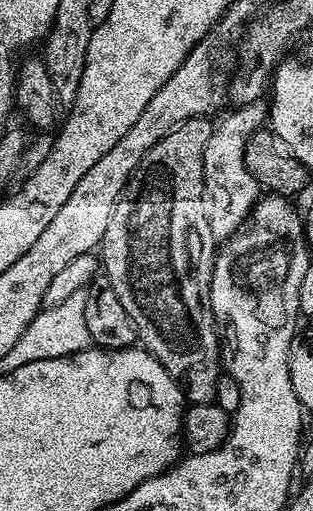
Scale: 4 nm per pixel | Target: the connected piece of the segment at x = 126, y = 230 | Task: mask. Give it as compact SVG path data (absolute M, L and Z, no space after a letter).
M210 117L190 118L149 148L117 200L101 243L102 269L117 292L117 300L129 312L142 349L148 350L175 378L184 399L191 404L214 403L221 375L221 335L211 311L211 273L217 240L211 231L203 184L203 153L212 129Z

